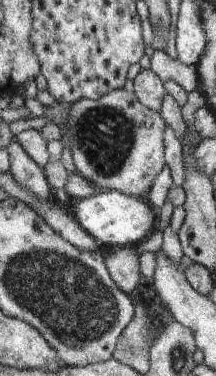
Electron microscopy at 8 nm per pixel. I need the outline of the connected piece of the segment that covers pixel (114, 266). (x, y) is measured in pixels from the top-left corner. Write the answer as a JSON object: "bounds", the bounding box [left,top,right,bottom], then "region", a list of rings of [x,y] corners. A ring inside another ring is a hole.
{"bounds":[106,246,139,295],"region":[[[135,246],[123,247],[106,258],[108,271],[127,295],[139,284],[139,260]]]}

